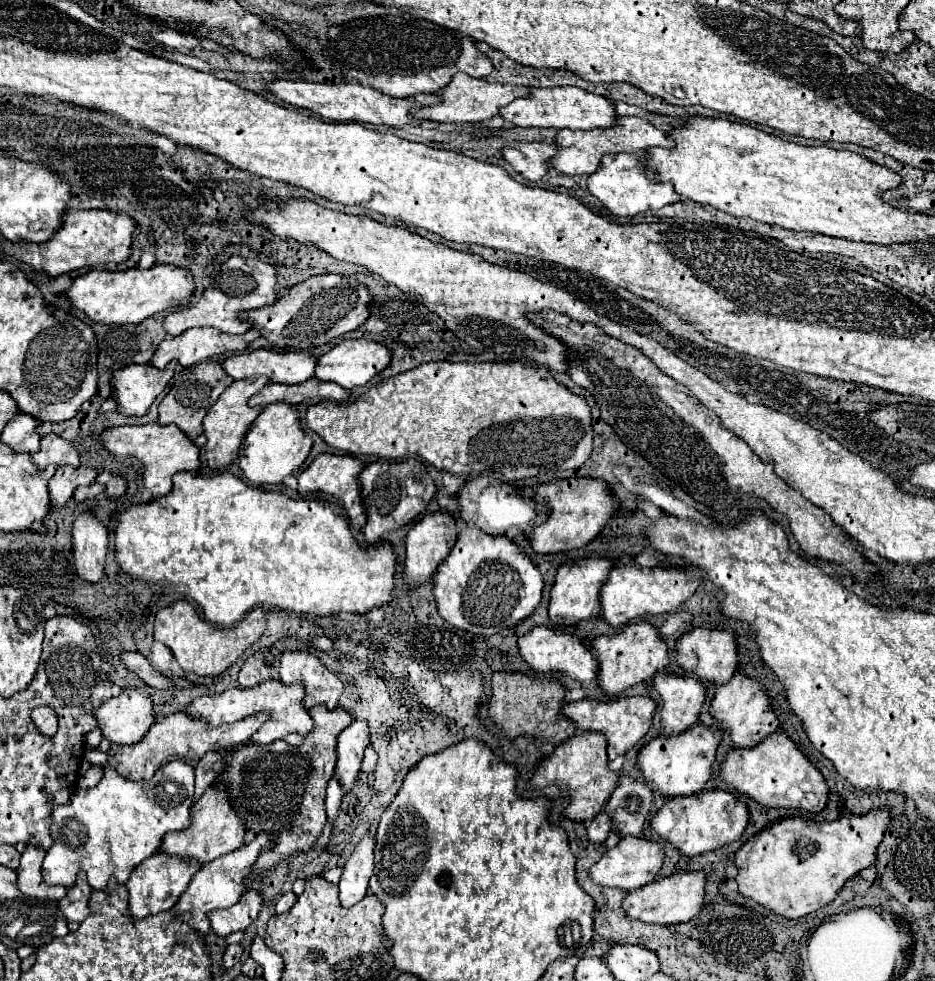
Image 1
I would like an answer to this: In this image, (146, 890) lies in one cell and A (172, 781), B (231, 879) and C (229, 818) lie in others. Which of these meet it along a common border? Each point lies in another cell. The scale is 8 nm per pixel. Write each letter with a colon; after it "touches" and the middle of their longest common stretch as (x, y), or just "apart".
A: touches (138, 864)
B: touches (186, 888)
C: touches (182, 856)

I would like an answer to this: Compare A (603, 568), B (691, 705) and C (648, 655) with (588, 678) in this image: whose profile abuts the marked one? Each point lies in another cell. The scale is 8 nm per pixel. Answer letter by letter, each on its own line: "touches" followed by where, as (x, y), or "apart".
A: touches (562, 627)
B: apart
C: touches (598, 665)

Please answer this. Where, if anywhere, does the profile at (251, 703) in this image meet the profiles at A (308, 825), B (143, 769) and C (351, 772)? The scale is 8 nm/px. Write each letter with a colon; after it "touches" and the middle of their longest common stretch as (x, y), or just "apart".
A: touches (313, 722)
B: touches (233, 721)
C: apart

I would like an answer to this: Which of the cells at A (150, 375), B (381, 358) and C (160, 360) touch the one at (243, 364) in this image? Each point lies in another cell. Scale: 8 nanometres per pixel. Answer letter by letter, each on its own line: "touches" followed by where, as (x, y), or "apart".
A: apart
B: touches (315, 367)
C: touches (233, 353)

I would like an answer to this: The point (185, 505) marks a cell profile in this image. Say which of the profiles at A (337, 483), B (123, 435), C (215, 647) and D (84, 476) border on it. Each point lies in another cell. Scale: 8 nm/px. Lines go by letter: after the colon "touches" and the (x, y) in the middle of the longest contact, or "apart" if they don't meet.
A: touches (345, 514)
B: touches (172, 482)
C: touches (215, 623)
D: apart

